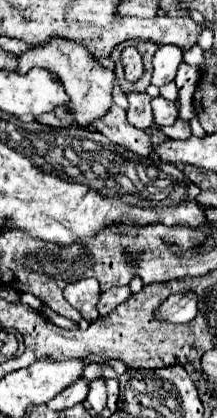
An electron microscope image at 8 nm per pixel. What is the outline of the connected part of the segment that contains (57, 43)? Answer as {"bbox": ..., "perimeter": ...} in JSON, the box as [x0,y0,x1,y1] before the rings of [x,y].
{"bbox":[17,38,115,126],"perimeter":[[[49,38],[45,44],[35,44],[29,46],[27,52],[17,56],[17,70],[21,74],[29,72],[33,66],[51,70],[53,74],[57,74],[65,86],[65,92],[69,94],[69,102],[67,108],[75,112],[75,120],[79,126],[87,126],[93,120],[97,120],[101,114],[105,114],[105,110],[109,110],[109,106],[113,104],[111,100],[111,88],[113,88],[113,80],[115,74],[113,70],[107,70],[103,66],[97,64],[97,60],[77,42],[67,40],[67,38]]]}

